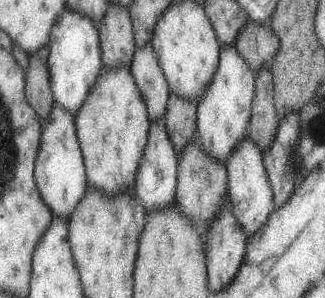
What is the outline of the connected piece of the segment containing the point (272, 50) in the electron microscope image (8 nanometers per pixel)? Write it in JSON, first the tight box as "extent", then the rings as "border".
{"extent":[233,19,278,74],"border":[[[247,19],[246,27],[236,35],[233,43],[240,57],[248,63],[253,74],[258,73],[258,69],[268,65],[270,59],[276,55],[278,38],[268,22],[254,23]]]}

